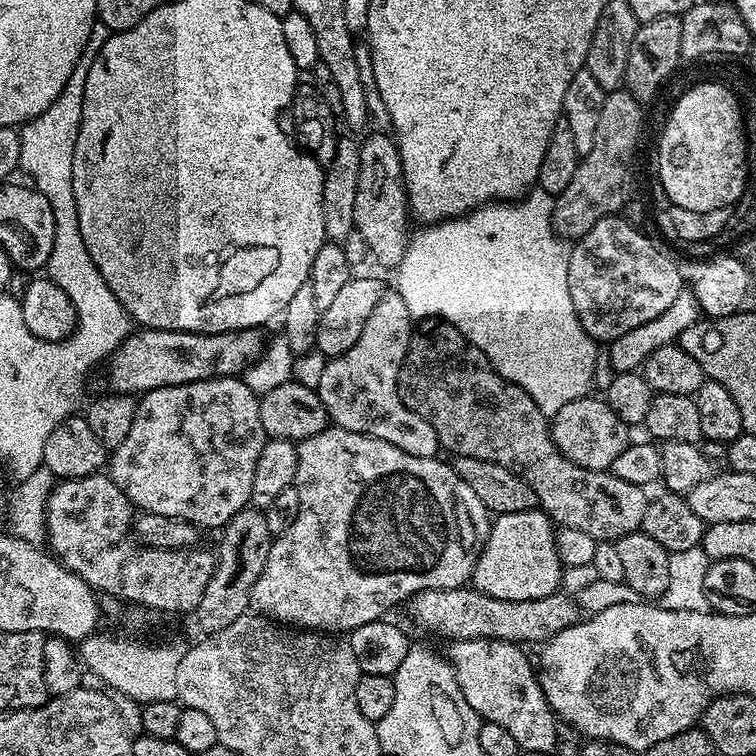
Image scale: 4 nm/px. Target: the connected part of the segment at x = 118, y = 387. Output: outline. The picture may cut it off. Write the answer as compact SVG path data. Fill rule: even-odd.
M140 328L120 341L116 351L108 357L107 387L114 392L143 394L152 388L185 384L195 380L209 380L211 376L236 376L264 355L266 336L262 333L260 328L243 328L237 332L175 332L161 328Z

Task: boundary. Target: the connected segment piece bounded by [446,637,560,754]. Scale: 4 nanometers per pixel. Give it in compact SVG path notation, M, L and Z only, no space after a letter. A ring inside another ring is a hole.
M474 637L471 640L455 640L446 651L447 659L456 674L456 681L477 716L506 726L521 753L552 752L560 732L556 729L558 717L548 705L546 694L540 685L537 669L528 661L525 649L511 640L495 640L492 637Z

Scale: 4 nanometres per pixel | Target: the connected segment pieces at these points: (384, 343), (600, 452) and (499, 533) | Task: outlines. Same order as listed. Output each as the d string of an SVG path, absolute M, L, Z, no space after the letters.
M385 290L370 318L366 318L366 326L362 334L358 334L358 342L354 342L346 354L333 356L325 363L328 365L320 372L318 391L328 411L328 419L335 427L390 442L418 458L433 458L441 451L434 426L402 402L396 385L413 327L412 315L410 310L406 310L406 302L402 302L400 293Z
M579 396L574 402L566 402L566 406L551 416L550 429L554 446L563 456L570 458L570 462L586 470L603 472L629 444L630 428L622 422L622 418L618 418L618 414L614 414L614 410L610 410L607 399L595 400L594 396Z
M536 508L514 514L499 513L491 521L488 535L484 537L484 543L479 549L476 565L472 568L471 587L494 598L507 600L542 598L546 594L557 591L562 584L562 561L557 552L556 535L548 515Z

